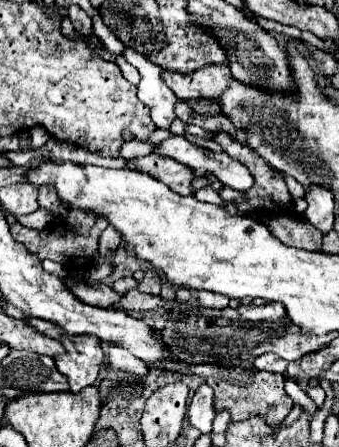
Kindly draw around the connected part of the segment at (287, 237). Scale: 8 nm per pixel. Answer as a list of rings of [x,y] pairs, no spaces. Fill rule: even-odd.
[[[291,217],[287,219],[275,219],[275,223],[267,223],[269,231],[285,245],[297,247],[297,249],[313,249],[321,251],[321,239],[323,233],[309,223],[295,221]]]

